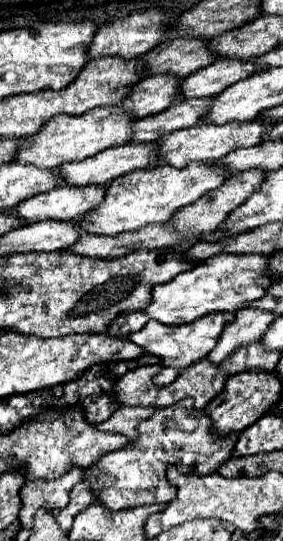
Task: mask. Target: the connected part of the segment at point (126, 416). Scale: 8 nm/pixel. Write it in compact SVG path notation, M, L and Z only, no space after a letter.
M119 407L115 415L111 415L107 421L95 425L95 429L125 435L131 441L137 437L137 433L135 433L137 423L151 417L153 411L155 411L153 407Z

